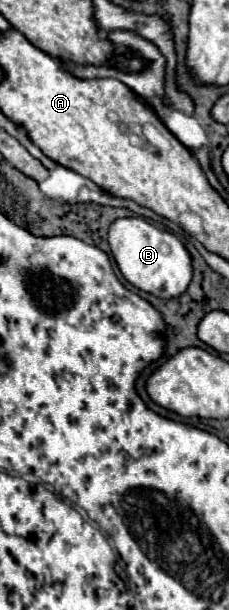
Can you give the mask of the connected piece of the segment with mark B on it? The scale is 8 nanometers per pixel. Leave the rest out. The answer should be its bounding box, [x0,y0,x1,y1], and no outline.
[109,217,191,299]

